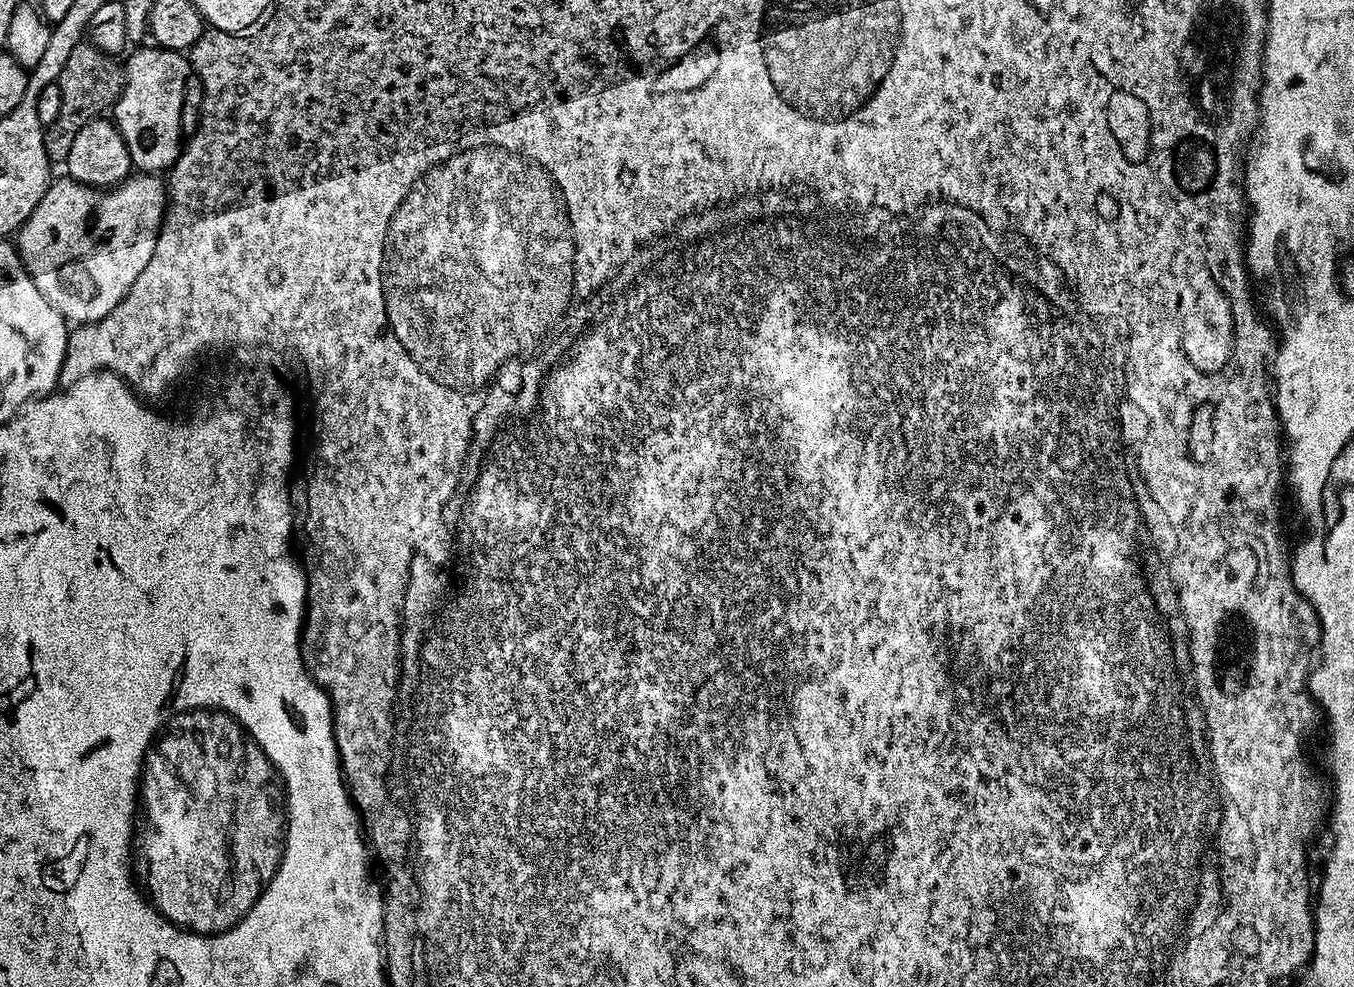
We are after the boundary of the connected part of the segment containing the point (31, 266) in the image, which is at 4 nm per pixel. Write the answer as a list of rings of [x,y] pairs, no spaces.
[[[132,174],[107,190],[71,178],[53,179],[42,202],[34,206],[30,218],[18,229],[18,251],[24,269],[30,274],[34,286],[64,315],[64,319],[77,325],[89,324],[106,318],[130,290],[134,278],[146,270],[150,254],[158,242],[160,225],[168,207],[168,192],[159,175]]]

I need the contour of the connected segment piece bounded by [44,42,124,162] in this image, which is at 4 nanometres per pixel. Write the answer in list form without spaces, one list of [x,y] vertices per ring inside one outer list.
[[[91,42],[80,43],[71,51],[58,81],[62,107],[58,109],[58,118],[44,129],[44,145],[49,160],[67,161],[74,137],[82,131],[82,126],[107,113],[120,99],[120,93],[124,91],[124,70],[121,61],[116,60],[119,59],[115,55],[103,52]]]

